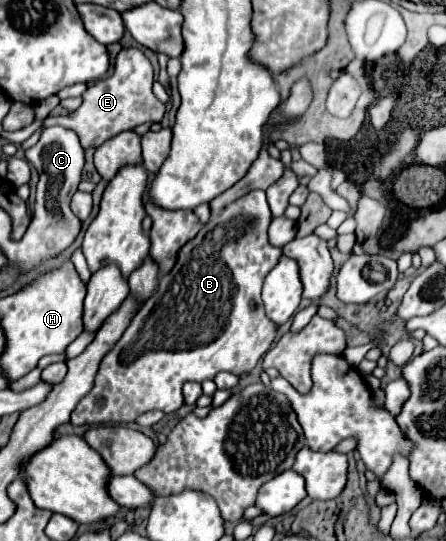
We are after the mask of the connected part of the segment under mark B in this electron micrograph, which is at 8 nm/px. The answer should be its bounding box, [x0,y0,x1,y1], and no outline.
[72,191,282,425]

